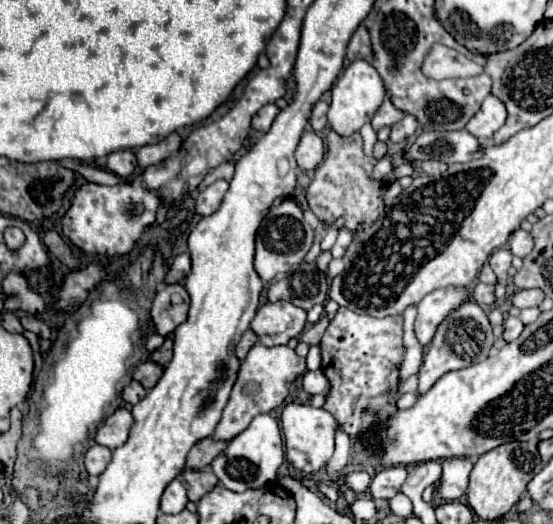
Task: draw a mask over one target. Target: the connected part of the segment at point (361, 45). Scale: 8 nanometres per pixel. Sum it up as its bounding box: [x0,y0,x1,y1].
[348,24,372,60]

